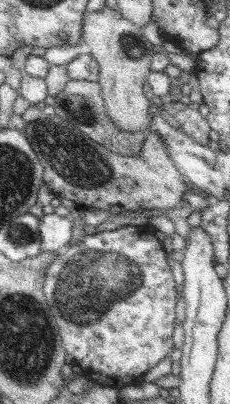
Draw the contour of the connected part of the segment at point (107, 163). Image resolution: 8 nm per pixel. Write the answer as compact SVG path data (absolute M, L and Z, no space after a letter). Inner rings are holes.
M43 114L26 124L22 132L42 163L43 183L55 196L60 195L82 208L104 210L111 215L146 209L170 211L184 200L187 191L182 173L171 161L158 134L147 134L138 155L124 156L110 152L56 115Z

